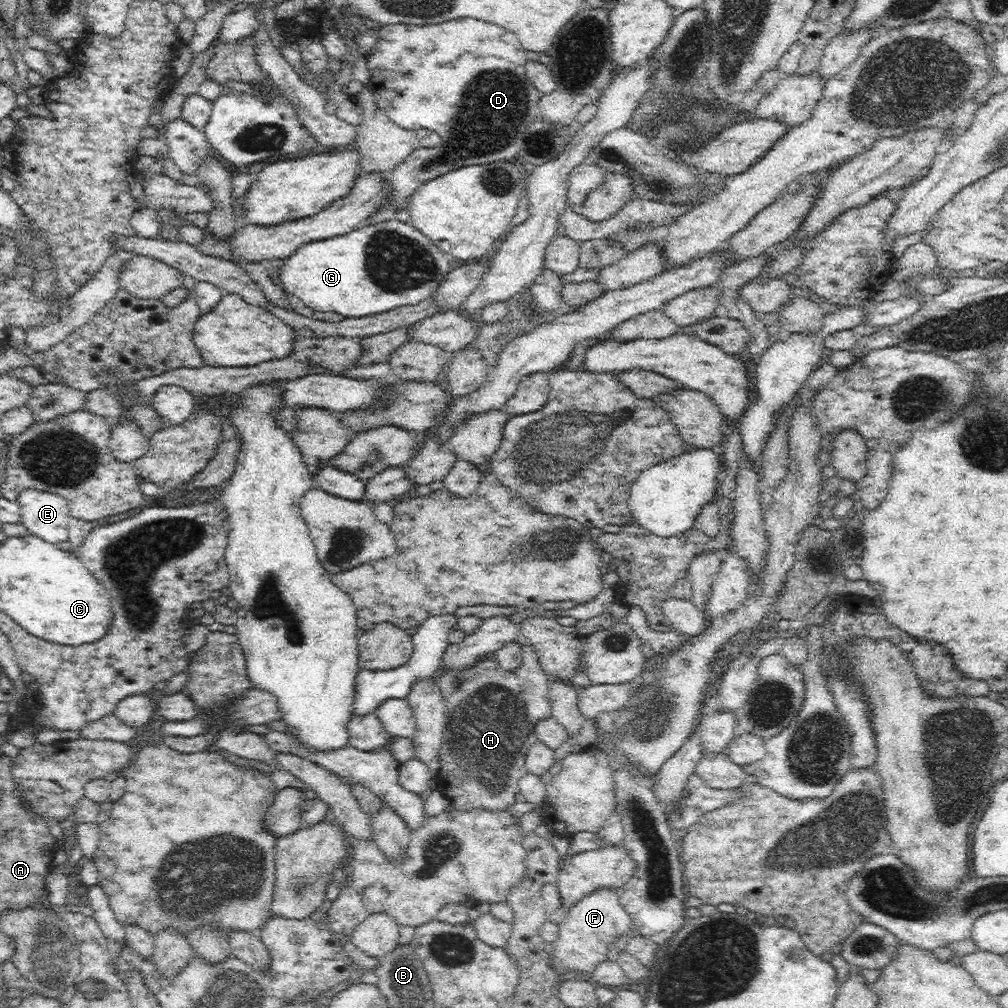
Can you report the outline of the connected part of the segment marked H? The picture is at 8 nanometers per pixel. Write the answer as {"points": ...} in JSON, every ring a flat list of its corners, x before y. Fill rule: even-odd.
{"points":[[523,638,519,640,522,662,520,668,516,670,507,671,495,661,484,660,477,661,466,670,443,669,437,675,437,685,446,705,446,726,438,754,440,759,440,770,436,777,439,780,438,789,462,812,474,808,485,808,490,812,509,810,516,803,516,794,519,793,518,782,528,773,525,756,536,742,534,726,551,716,549,703,551,679,541,668,534,646]]}

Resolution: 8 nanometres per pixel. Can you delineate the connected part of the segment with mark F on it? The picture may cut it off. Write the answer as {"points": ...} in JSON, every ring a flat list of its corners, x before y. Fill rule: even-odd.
{"points":[[597,888,579,900,564,916,557,917,557,939,549,950,552,968,559,971,594,972,601,963,607,962,608,946,612,945,628,930,633,930,630,915,620,905,615,890]]}

